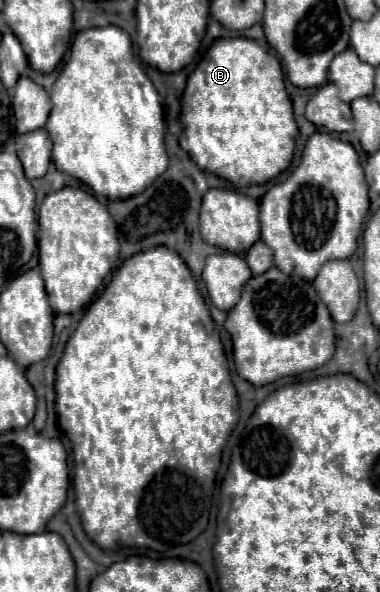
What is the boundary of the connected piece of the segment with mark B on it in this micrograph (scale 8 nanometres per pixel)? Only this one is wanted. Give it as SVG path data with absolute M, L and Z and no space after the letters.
M245 37L217 39L211 45L197 69L187 79L180 121L183 127L179 139L181 148L203 171L209 171L237 188L265 184L281 171L285 171L293 159L295 139L299 135L297 123L293 119L291 99L285 91L285 79L279 59L263 49L257 41Z

